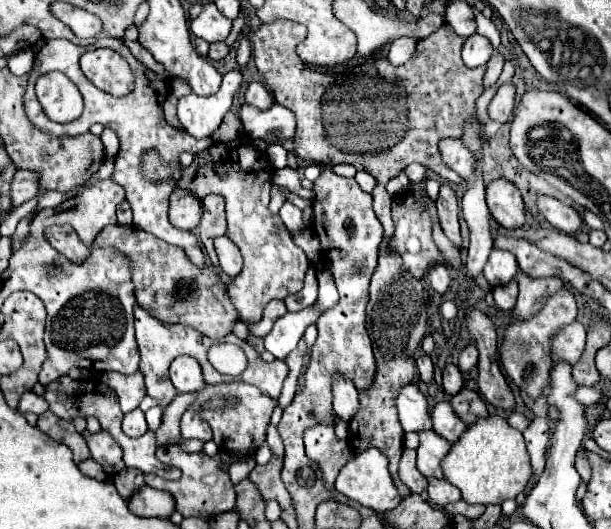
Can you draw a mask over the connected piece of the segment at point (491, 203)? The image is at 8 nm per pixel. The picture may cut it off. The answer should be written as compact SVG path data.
M499 178L487 186L487 206L491 210L491 216L503 228L519 228L525 224L521 194L509 180Z

